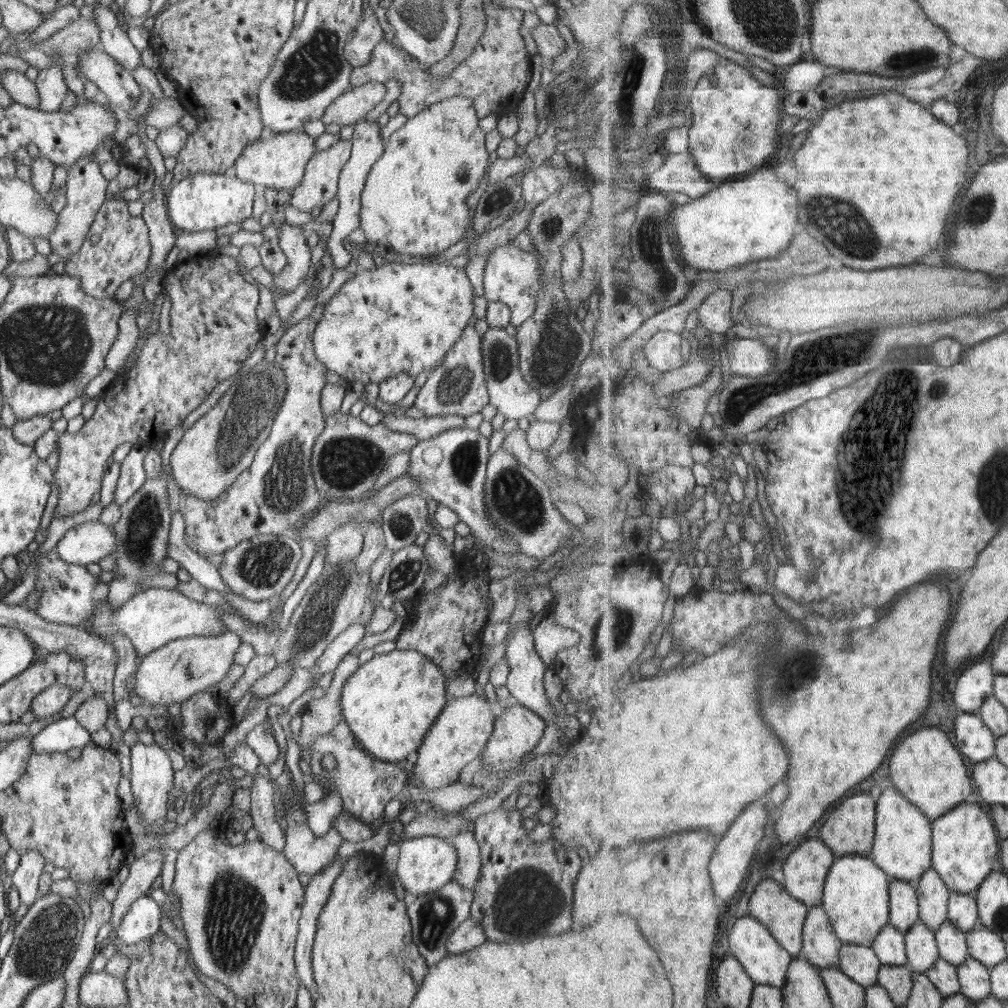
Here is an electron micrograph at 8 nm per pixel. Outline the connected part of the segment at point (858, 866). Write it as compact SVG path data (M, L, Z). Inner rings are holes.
M840 855L827 880L825 907L832 917L836 932L846 943L873 947L879 934L891 924L891 884L894 877L888 874L872 856Z

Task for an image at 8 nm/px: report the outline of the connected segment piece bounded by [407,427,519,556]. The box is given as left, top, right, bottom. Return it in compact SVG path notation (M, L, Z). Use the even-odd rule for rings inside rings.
M466 427L448 429L432 439L419 441L411 448L407 476L420 484L420 495L454 510L459 521L468 524L475 538L474 546L514 556L519 552L518 542L509 539L506 531L499 529L490 518L486 518L488 508L485 505L484 489L489 461L488 442L489 438L483 436L478 429Z

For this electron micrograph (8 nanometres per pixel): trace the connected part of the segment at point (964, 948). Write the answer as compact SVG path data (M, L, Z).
M948 922L937 930L939 947L944 958L954 964L964 964L971 955L968 933L957 924Z

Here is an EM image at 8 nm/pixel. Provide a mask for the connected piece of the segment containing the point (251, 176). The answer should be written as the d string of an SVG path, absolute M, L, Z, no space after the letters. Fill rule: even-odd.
M303 130L275 133L271 138L259 137L240 153L232 167L232 173L240 180L260 186L274 186L283 190L294 190L304 178L306 163L317 152L316 138Z

